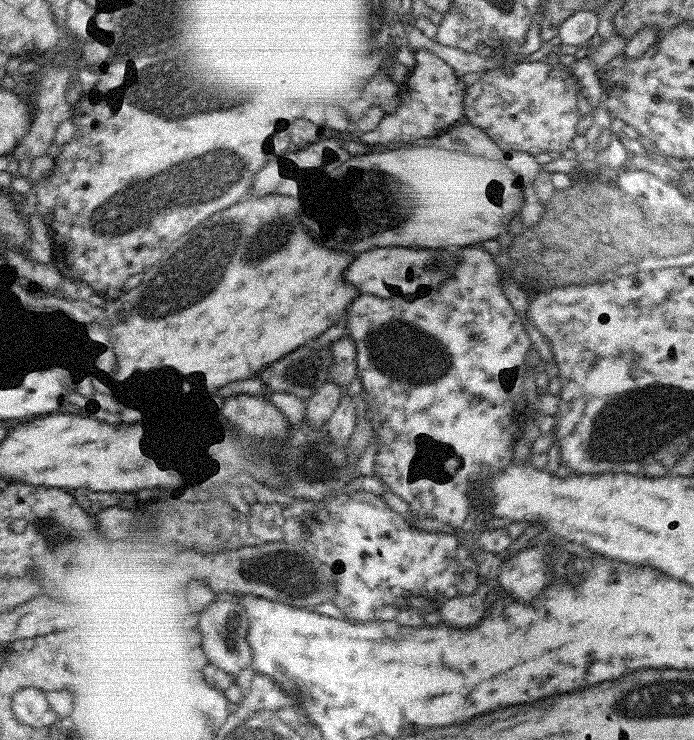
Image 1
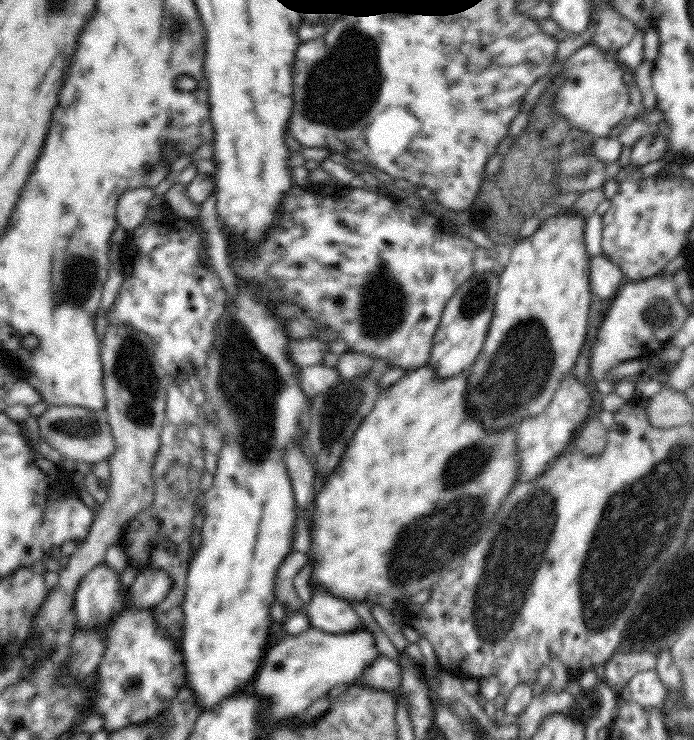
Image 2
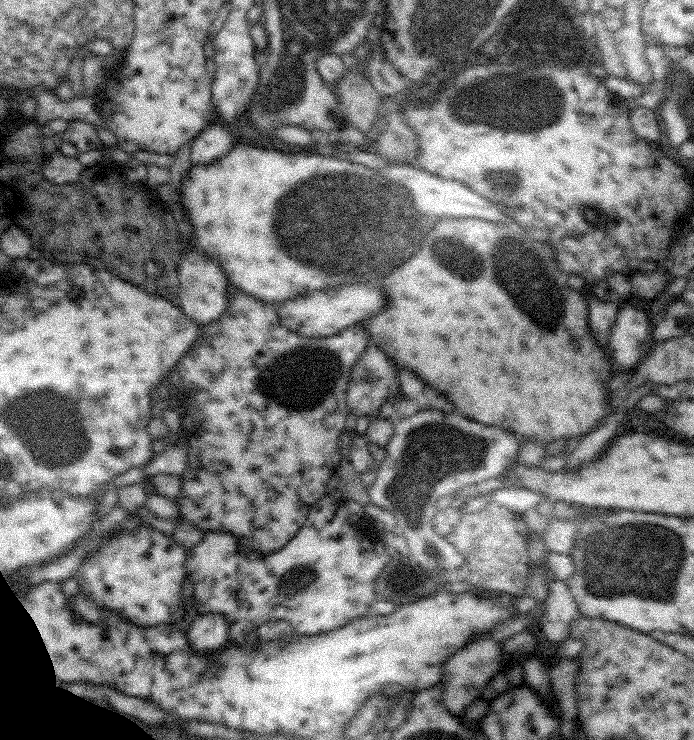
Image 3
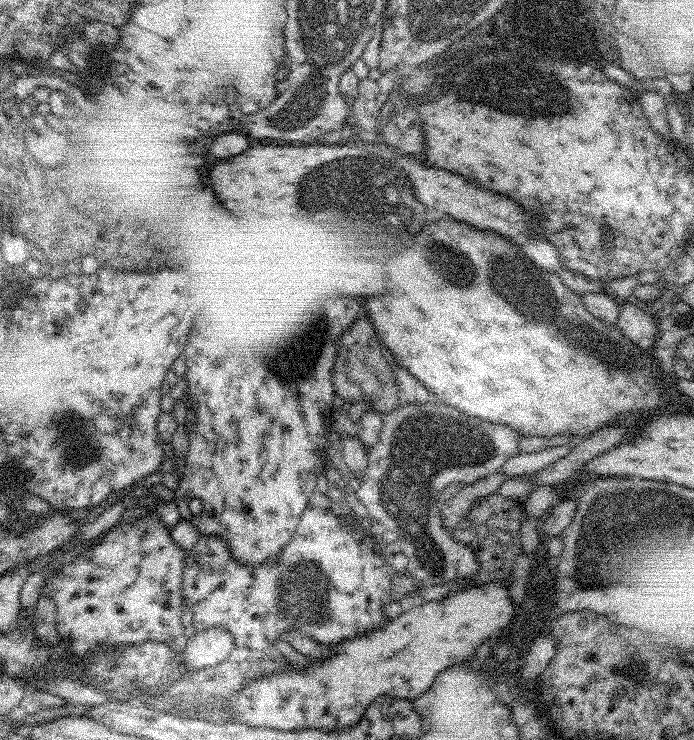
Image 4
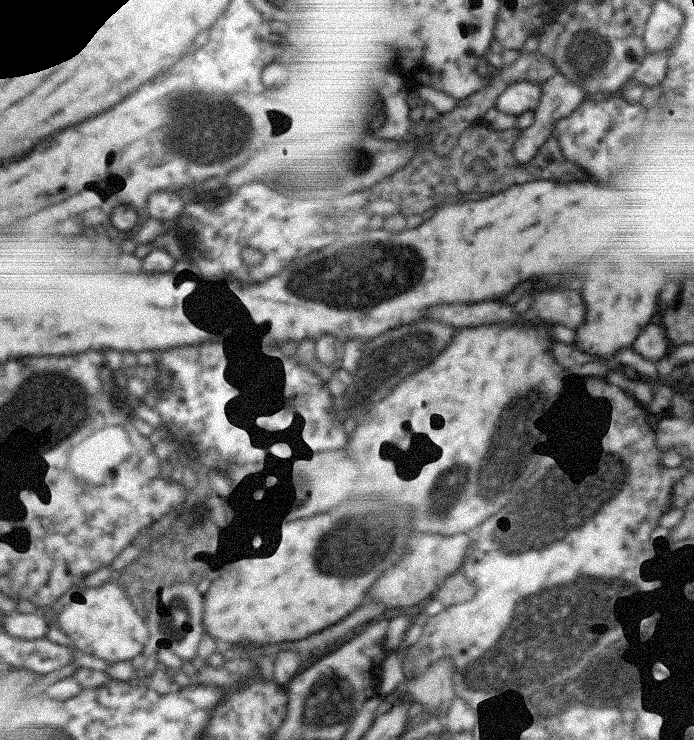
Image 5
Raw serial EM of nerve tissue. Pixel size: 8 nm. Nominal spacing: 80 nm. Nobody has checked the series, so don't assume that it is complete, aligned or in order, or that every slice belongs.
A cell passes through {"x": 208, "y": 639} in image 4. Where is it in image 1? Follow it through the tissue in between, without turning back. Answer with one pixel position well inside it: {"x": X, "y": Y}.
{"x": 467, "y": 611}

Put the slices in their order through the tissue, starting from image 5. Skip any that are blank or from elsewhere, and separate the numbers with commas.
5, 2, 1, 3, 4

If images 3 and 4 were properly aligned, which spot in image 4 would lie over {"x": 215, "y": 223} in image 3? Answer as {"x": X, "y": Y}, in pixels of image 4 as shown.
{"x": 229, "y": 189}

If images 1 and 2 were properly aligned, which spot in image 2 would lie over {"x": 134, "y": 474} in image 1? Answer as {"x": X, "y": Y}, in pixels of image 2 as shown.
{"x": 210, "y": 570}

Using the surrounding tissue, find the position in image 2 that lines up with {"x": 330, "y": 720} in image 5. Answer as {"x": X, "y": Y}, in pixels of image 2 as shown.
{"x": 675, "y": 308}

